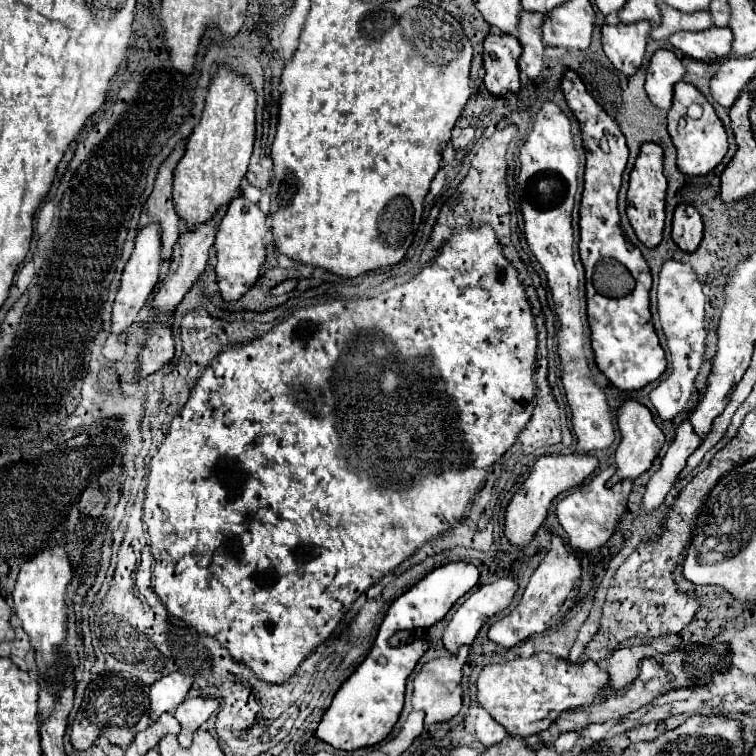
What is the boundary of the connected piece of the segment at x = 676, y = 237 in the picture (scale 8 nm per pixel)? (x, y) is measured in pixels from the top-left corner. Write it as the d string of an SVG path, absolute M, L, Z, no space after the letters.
M681 203L673 215L673 241L687 253L693 253L703 239L701 215L695 207Z

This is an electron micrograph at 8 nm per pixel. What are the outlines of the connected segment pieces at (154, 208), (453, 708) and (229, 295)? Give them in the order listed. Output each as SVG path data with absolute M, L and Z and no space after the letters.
M181 139L177 143L177 147L173 149L173 153L167 157L167 161L161 163L157 179L155 179L155 187L153 193L149 195L149 199L145 201L143 209L141 209L141 221L139 225L149 225L153 221L161 223L161 231L163 231L163 259L171 257L173 245L177 243L179 237L179 215L173 203L173 169L175 165L181 161L181 157L185 155L185 141Z
M461 647L461 651L457 655L447 655L447 657L439 657L439 659L431 659L427 661L421 671L417 673L413 685L413 709L421 709L425 711L425 725L431 723L439 723L439 721L447 721L451 717L455 717L461 709L463 703L463 691L461 691L461 669L467 661L467 653L469 647Z
M239 195L231 201L231 205L227 207L227 213L223 215L223 219L219 223L219 231L217 231L217 239L215 239L215 247L217 247L215 273L217 273L217 283L219 283L223 299L227 299L227 301L239 299L257 281L259 267L263 265L263 261L267 257L267 249L263 243L263 237L267 231L271 231L269 215L265 215L259 209L259 205L251 203L243 195Z

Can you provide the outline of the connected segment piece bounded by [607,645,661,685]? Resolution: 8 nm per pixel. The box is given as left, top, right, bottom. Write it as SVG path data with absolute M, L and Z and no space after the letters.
M635 645L635 647L623 647L613 651L613 655L609 657L607 663L607 673L609 673L609 681L611 685L615 683L615 679L625 679L625 683L633 681L633 677L637 675L639 669L639 661L645 657L655 657L659 659L659 651L655 651L651 645Z

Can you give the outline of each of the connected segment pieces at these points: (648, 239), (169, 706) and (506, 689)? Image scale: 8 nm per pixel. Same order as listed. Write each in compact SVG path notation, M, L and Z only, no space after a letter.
M643 143L635 167L631 171L631 183L627 191L627 217L645 247L657 247L663 239L665 191L667 179L663 175L663 149L657 143Z
M169 673L161 677L157 683L153 683L149 691L149 699L151 699L149 717L155 721L159 719L161 713L173 711L179 703L185 701L191 685L193 685L191 675L183 675L183 673Z
M535 653L527 659L517 657L513 661L483 667L483 671L479 673L479 679L477 679L477 701L497 723L501 723L505 727L505 731L509 735L529 737L529 735L537 735L537 733L545 731L563 711L577 709L581 705L597 701L605 689L607 689L607 673L603 669L599 669L593 661L573 665L551 653Z

